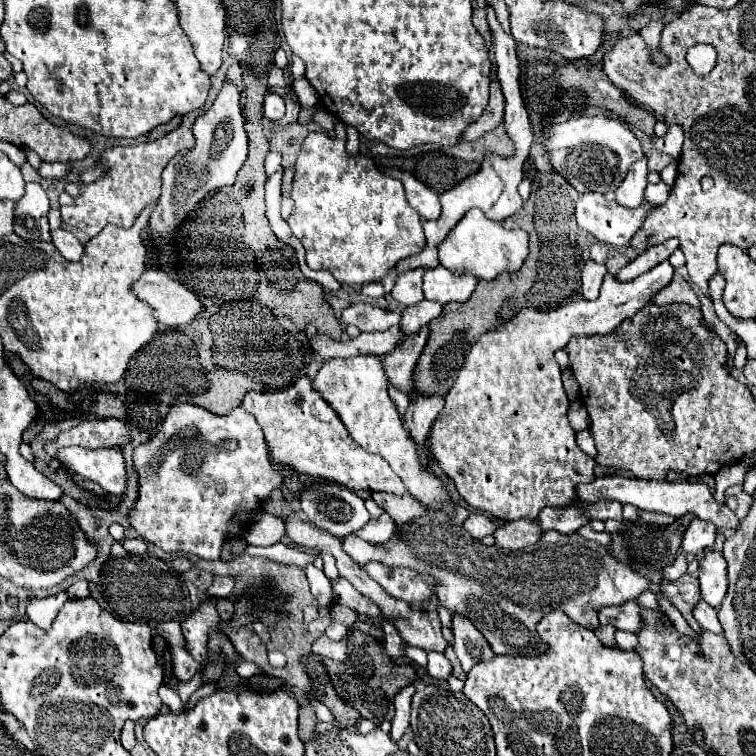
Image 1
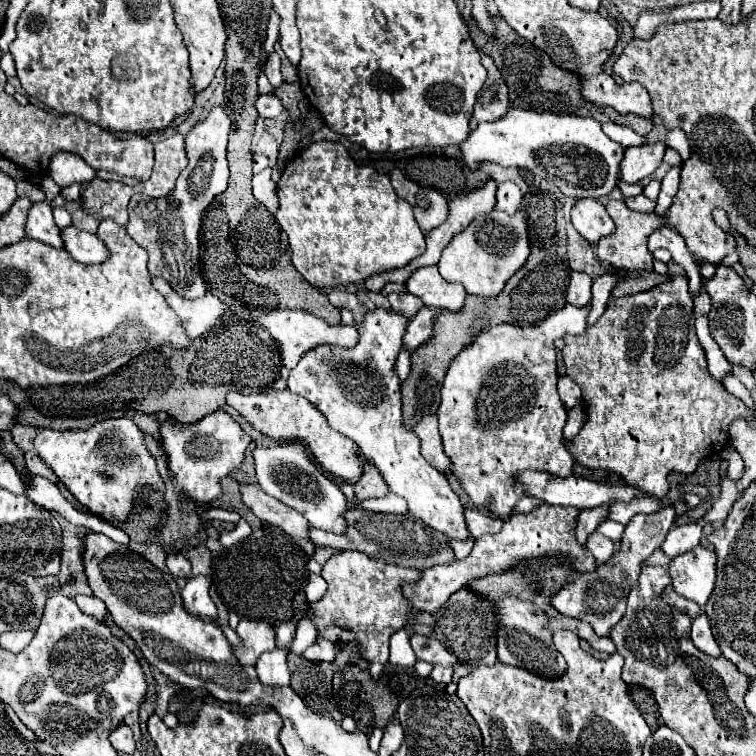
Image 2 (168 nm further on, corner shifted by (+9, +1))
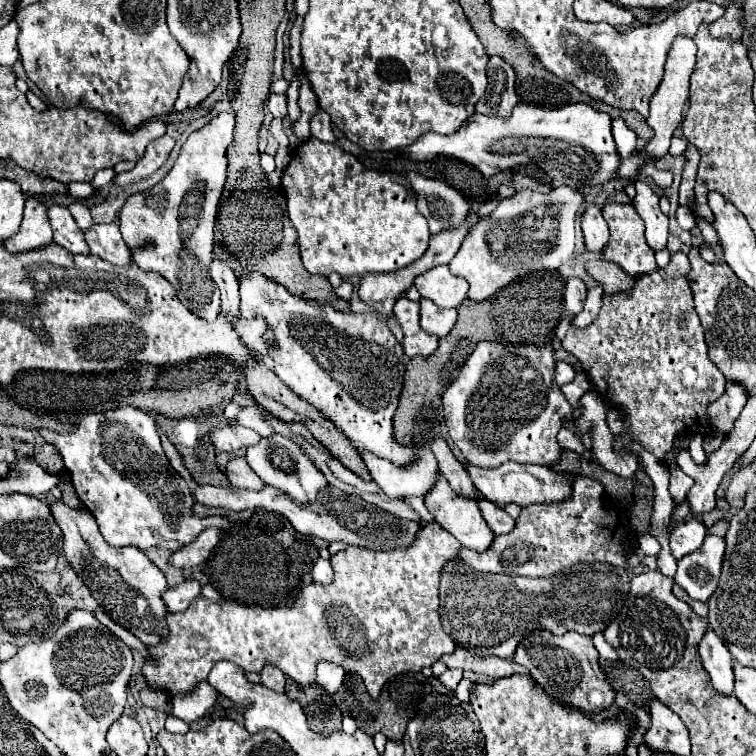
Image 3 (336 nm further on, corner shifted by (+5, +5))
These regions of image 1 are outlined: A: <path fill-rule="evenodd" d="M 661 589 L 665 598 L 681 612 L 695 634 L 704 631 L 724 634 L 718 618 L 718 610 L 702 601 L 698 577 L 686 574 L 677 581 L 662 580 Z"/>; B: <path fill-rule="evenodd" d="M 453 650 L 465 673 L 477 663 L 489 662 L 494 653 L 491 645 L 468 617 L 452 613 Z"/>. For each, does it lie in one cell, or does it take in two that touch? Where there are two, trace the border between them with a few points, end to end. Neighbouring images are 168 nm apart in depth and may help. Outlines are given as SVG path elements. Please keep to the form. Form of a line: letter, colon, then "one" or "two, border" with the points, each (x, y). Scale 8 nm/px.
A: two, border (701, 599), (693, 608), (693, 616), (704, 630)
B: one

